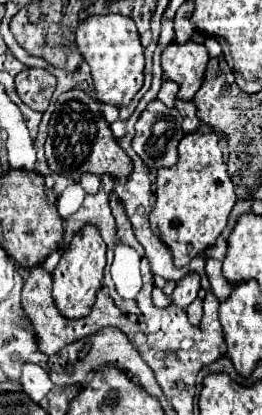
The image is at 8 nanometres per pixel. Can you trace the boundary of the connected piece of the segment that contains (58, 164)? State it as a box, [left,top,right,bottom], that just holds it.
[45,89,131,181]

